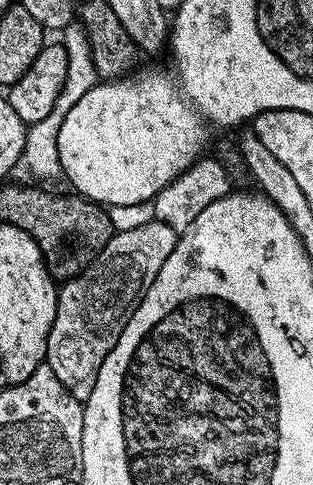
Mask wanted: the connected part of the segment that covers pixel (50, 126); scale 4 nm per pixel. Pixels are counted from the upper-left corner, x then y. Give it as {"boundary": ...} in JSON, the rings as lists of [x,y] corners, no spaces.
{"boundary":[[[71,26],[66,29],[65,47],[67,50],[67,73],[65,74],[65,86],[61,86],[61,94],[57,94],[57,102],[53,102],[53,110],[41,122],[30,125],[27,129],[27,141],[23,151],[22,163],[27,164],[27,168],[35,176],[40,176],[43,180],[51,180],[56,175],[60,175],[59,155],[57,154],[57,134],[61,130],[61,122],[65,122],[65,114],[89,94],[89,90],[95,87],[97,77],[95,75],[95,63],[89,50],[87,33],[78,27]]]}

